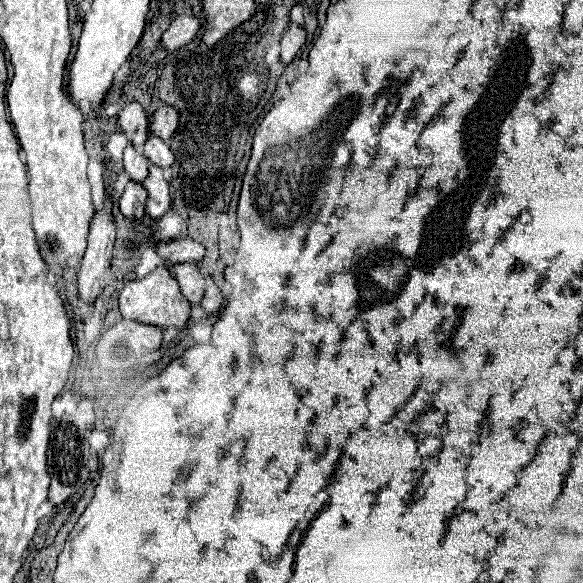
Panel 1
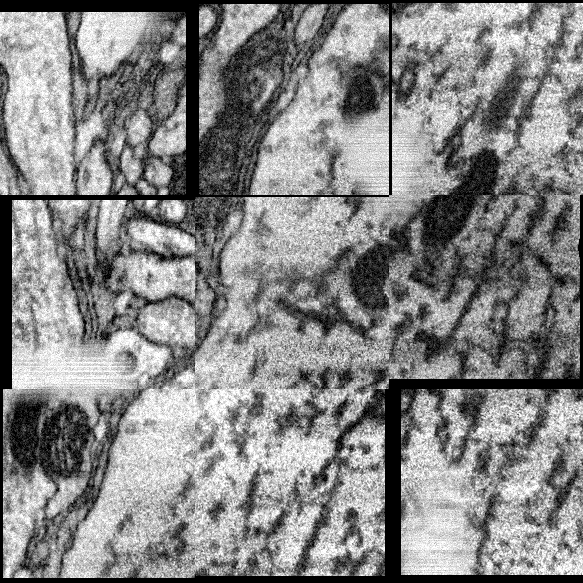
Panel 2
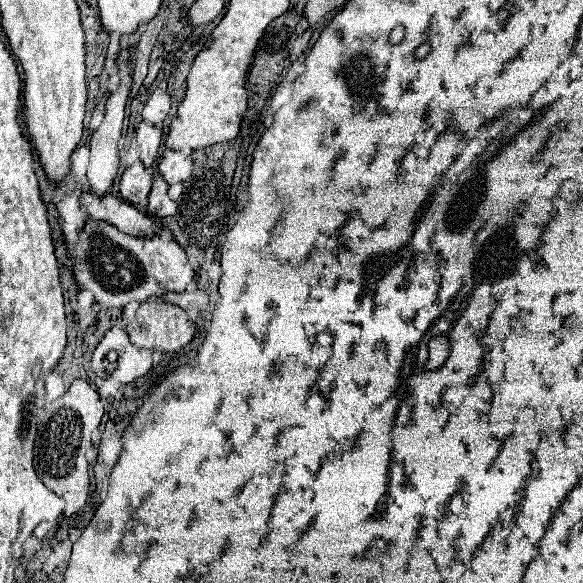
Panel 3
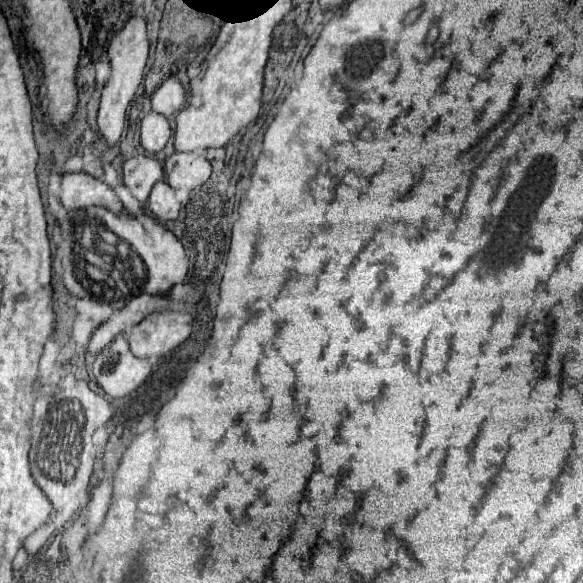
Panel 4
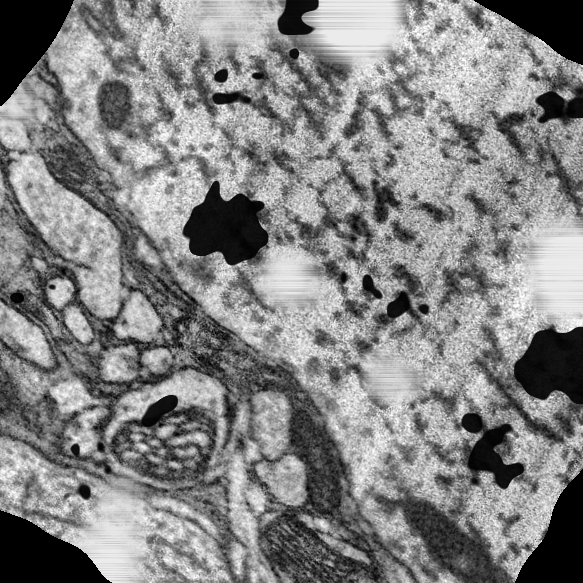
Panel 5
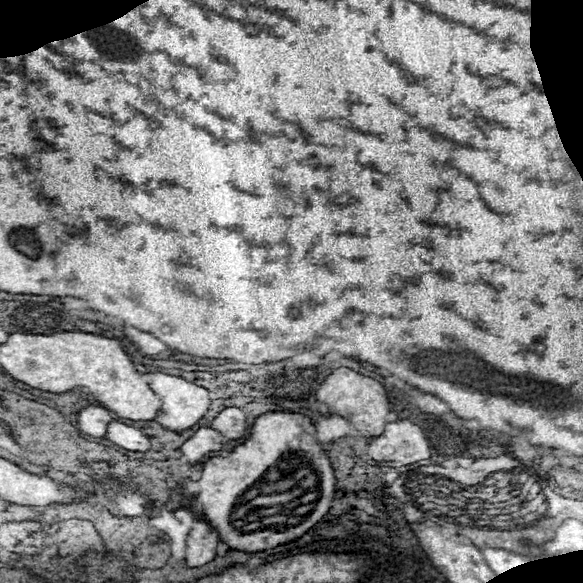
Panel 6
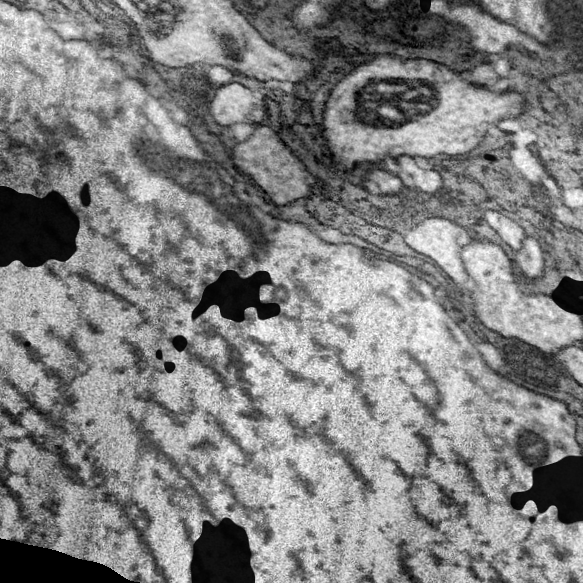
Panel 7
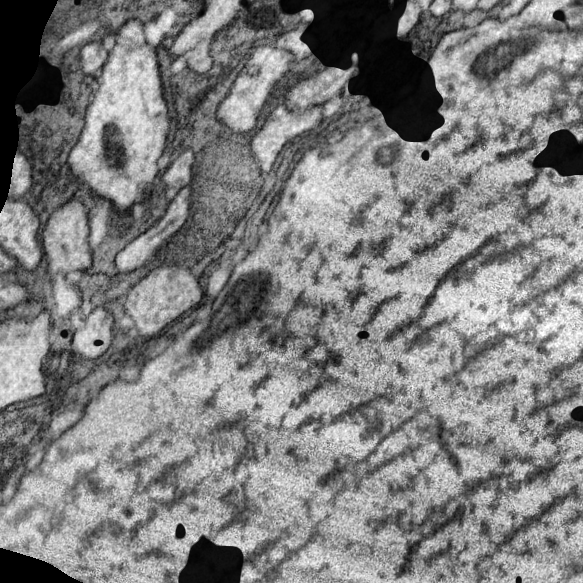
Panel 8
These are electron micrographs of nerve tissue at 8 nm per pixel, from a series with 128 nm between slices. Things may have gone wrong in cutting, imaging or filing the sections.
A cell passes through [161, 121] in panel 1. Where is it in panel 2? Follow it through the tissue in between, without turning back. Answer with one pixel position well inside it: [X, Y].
[245, 13]

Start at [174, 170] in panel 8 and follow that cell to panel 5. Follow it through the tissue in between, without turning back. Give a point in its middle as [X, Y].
[120, 364]

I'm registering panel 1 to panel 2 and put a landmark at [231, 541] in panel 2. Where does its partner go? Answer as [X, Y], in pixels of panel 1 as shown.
[235, 548]

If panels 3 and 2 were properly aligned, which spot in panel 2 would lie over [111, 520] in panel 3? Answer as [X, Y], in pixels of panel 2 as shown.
[113, 514]

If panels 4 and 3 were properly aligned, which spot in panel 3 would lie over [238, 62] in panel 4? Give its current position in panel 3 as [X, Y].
[238, 62]

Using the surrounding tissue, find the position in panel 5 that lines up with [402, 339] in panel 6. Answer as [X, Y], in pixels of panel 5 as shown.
[352, 396]

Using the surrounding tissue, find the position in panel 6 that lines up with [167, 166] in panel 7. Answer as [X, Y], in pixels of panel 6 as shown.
[453, 363]

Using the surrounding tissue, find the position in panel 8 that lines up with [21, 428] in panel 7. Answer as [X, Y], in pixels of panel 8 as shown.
[395, 576]

